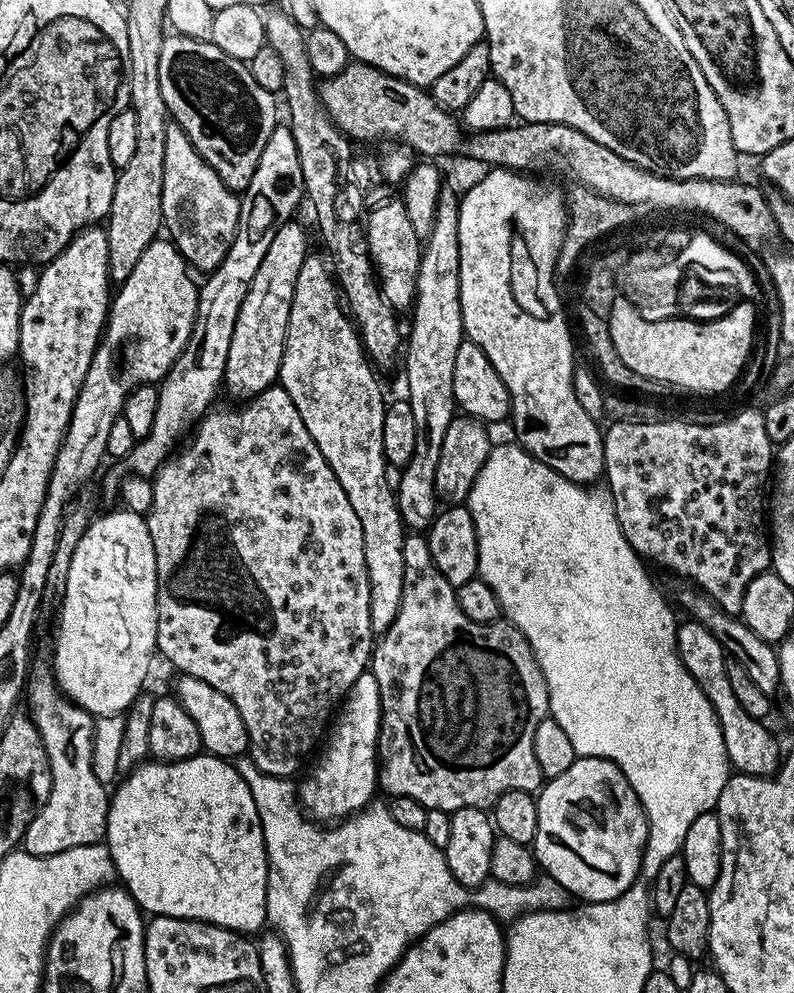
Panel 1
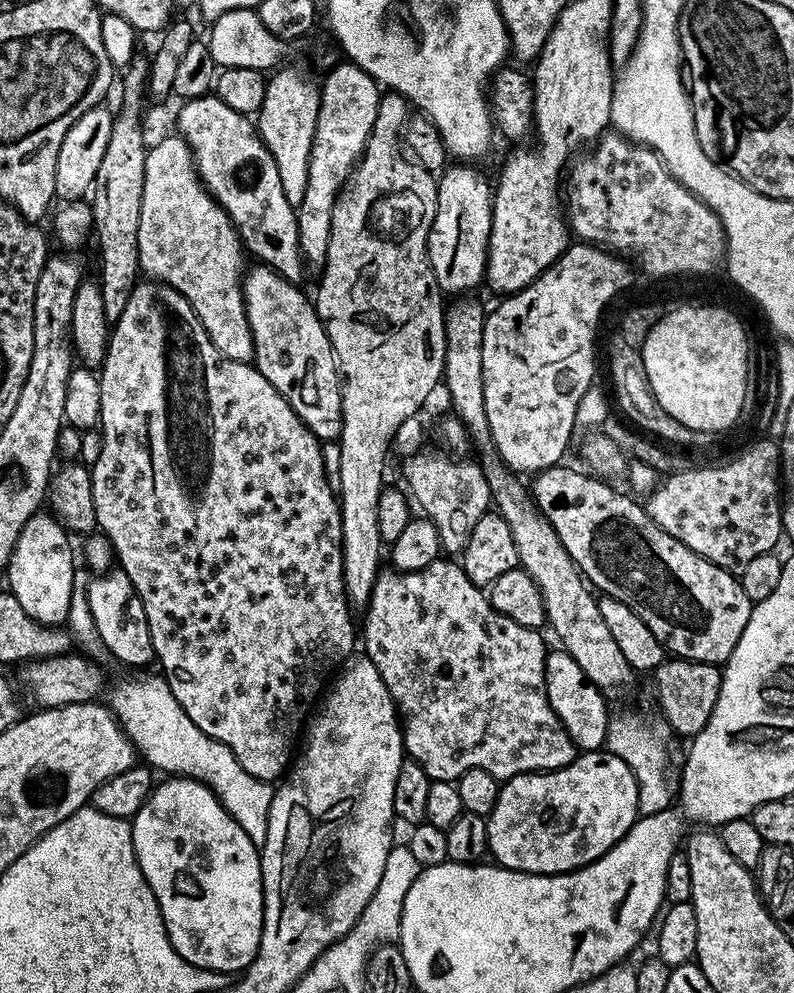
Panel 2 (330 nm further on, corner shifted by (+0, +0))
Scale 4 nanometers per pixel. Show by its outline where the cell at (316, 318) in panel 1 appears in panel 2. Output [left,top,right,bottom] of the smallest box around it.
[296,62,382,269]

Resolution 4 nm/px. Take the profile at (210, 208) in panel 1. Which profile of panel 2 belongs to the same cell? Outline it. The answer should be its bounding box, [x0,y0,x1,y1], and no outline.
[242,264,342,441]

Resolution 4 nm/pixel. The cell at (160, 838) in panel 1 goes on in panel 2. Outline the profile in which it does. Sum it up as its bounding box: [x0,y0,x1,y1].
[130,776,264,974]

